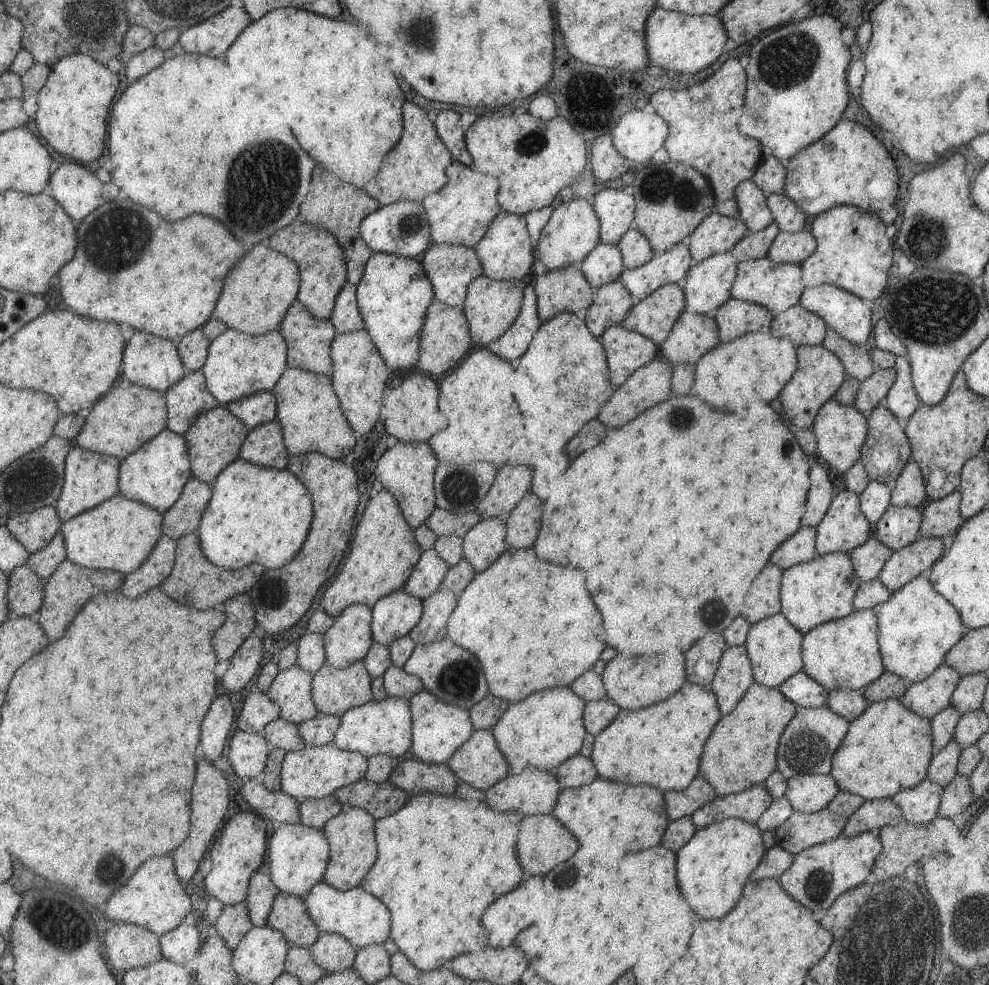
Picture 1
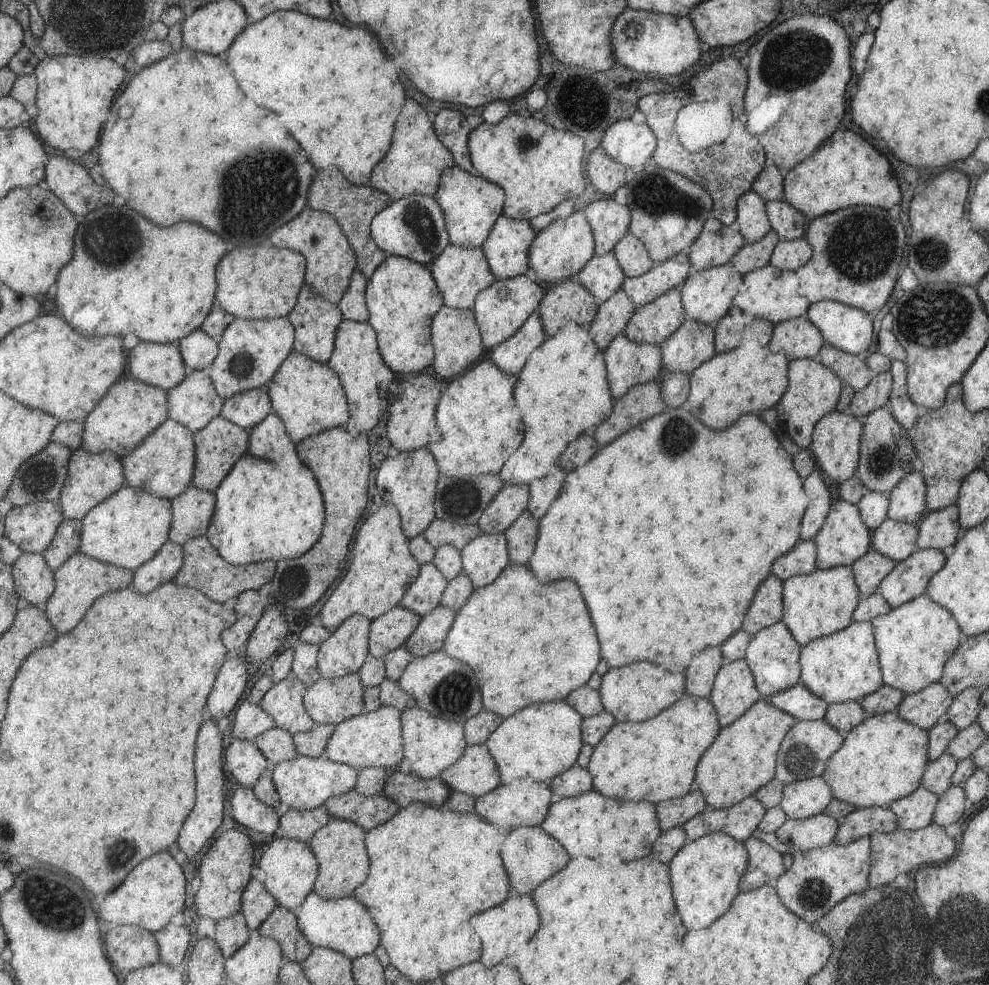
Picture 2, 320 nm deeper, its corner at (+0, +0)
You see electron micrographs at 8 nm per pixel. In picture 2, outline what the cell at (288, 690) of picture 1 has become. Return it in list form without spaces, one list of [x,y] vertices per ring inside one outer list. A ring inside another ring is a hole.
[[[290,672],[267,692],[260,705],[275,719],[277,728],[289,731],[292,735],[313,728],[315,723],[304,709],[303,696],[306,688]]]

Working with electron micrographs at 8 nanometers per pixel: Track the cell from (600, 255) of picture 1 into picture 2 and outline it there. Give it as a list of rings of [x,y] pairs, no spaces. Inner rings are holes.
[[[612,251],[603,256],[594,254],[575,276],[576,282],[593,295],[597,306],[621,289],[625,277]]]

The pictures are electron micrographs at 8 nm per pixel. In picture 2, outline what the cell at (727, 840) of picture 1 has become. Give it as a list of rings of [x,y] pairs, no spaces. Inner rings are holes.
[[[712,832],[688,840],[668,862],[673,902],[687,930],[707,928],[729,908],[739,892],[738,884],[748,856],[742,842],[722,832]]]

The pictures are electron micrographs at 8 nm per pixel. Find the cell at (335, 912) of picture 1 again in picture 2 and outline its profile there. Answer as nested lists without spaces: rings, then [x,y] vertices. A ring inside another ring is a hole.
[[[311,892],[295,912],[301,934],[313,947],[327,947],[344,954],[349,960],[372,953],[380,944],[377,930],[369,911],[353,896],[325,900]]]

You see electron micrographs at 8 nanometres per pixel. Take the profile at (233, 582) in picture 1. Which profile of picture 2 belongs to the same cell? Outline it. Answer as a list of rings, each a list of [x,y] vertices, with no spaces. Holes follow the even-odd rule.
[[[195,537],[184,544],[184,567],[176,576],[175,583],[190,586],[203,591],[209,598],[218,603],[227,602],[229,598],[237,598],[247,591],[257,591],[276,576],[277,561],[268,560],[248,565],[234,565],[227,562],[213,546],[209,537]]]

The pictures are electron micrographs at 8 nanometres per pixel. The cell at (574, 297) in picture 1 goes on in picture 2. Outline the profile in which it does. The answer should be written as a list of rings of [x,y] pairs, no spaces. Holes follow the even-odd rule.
[[[565,280],[543,295],[536,311],[544,333],[550,337],[567,323],[589,325],[597,309],[596,300],[584,286]]]

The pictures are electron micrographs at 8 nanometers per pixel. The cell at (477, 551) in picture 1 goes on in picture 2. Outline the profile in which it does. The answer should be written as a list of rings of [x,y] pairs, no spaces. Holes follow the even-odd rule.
[[[480,533],[460,550],[462,572],[469,577],[474,587],[491,584],[509,563],[506,540],[503,533],[485,535]]]

